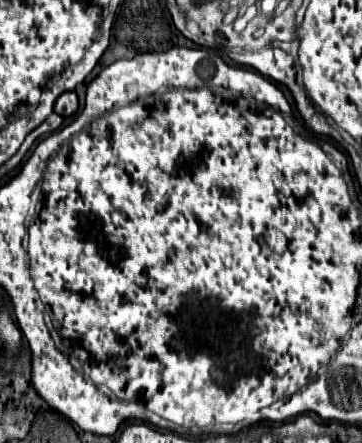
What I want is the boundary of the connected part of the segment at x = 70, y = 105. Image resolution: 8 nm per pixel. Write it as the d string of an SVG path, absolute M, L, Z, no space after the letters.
M65 92L63 96L59 96L57 98L57 102L55 102L55 112L59 114L59 116L63 116L63 118L67 118L67 116L73 116L75 112L77 112L77 94L75 92Z

